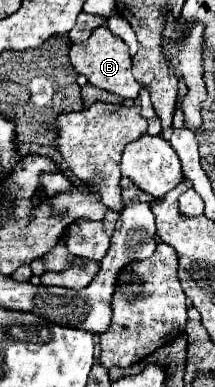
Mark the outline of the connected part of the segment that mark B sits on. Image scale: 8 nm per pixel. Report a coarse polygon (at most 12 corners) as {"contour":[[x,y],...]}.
{"contour":[[100,26],[68,56],[90,84],[138,98],[128,46]]}

